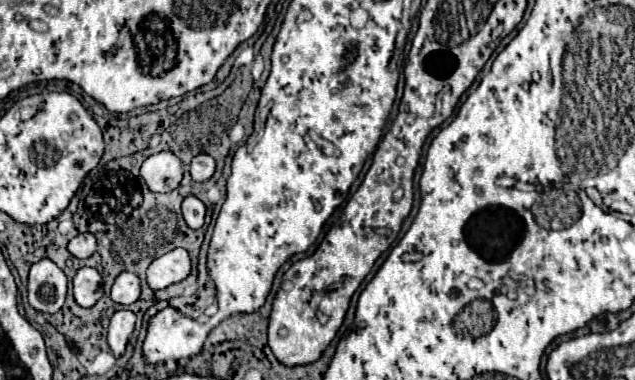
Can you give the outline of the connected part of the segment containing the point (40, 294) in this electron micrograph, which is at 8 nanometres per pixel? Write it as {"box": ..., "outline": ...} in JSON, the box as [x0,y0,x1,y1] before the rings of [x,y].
{"box":[29,260,67,314],"outline":[[[39,260],[31,266],[29,272],[29,304],[37,312],[55,314],[65,304],[67,294],[67,276],[61,274],[61,268],[51,260]]]}

